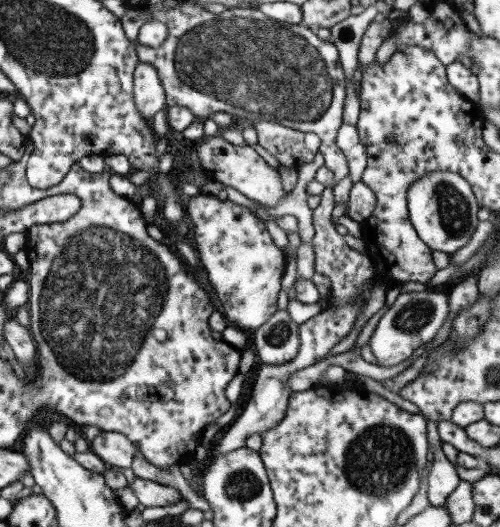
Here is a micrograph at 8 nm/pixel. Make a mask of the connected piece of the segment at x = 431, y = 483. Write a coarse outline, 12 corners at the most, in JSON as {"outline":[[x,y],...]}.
{"outline":[[430,447],[428,501],[445,505],[461,482],[441,448]]}

